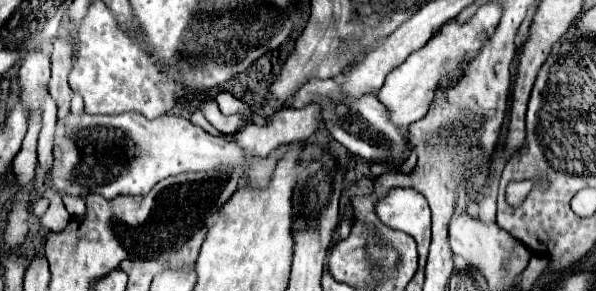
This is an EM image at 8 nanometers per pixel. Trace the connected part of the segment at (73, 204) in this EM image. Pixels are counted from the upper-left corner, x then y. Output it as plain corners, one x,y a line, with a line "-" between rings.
62,196
66,210
72,216
84,216
86,214
86,202
82,198
74,198
74,196

